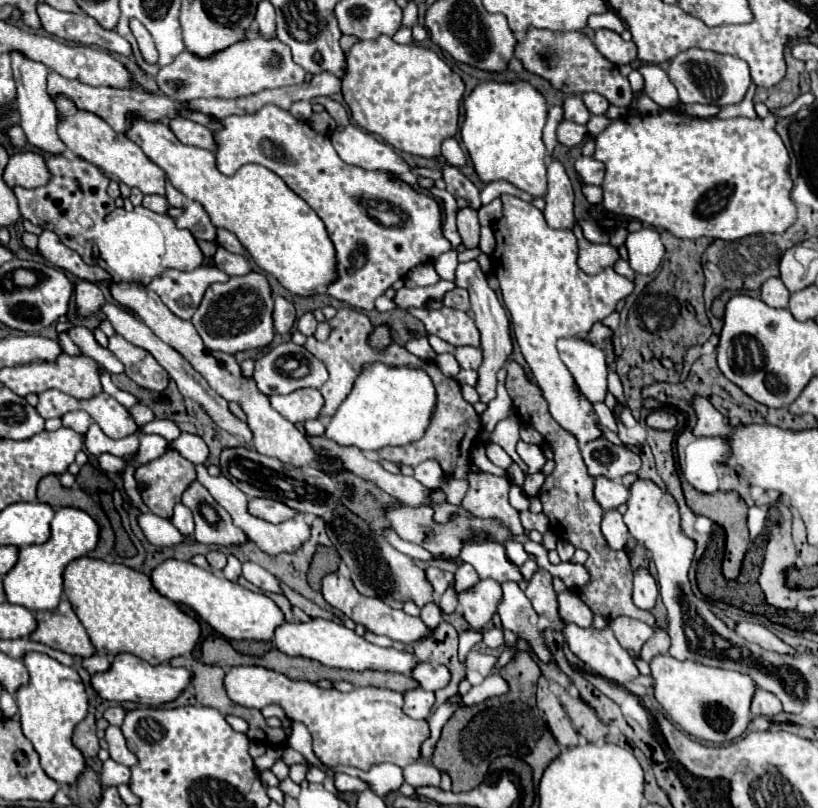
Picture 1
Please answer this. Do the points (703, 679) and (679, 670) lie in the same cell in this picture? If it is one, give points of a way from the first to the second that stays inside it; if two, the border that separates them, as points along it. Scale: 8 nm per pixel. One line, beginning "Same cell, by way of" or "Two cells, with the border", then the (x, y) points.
Same cell, by way of (691, 675)

